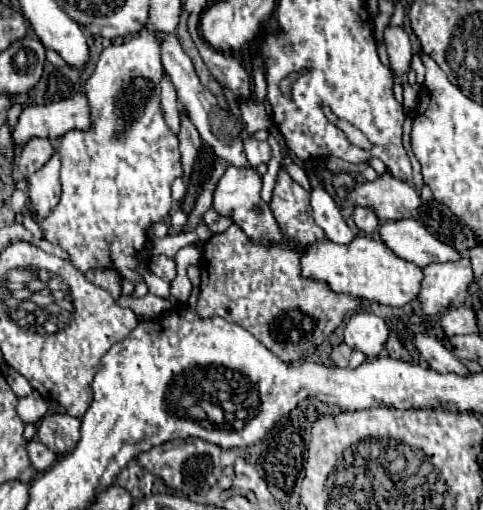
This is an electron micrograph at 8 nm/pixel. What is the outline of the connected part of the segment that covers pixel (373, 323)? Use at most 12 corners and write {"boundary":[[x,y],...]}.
{"boundary":[[358,312],[344,328],[352,350],[376,358],[390,330],[380,316]]}

